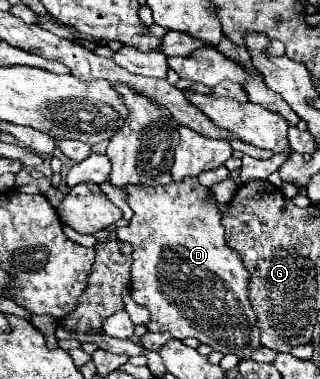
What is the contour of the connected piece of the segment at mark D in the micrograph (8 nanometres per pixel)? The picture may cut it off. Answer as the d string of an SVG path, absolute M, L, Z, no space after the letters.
M187 177L181 183L171 181L159 187L147 185L125 185L121 187L127 195L127 203L133 209L135 217L127 227L117 229L117 239L133 245L133 265L131 265L131 297L145 305L151 313L151 321L147 323L149 331L167 331L175 339L195 337L201 343L211 345L215 351L223 355L233 353L237 357L247 357L259 343L259 329L255 313L247 303L247 281L249 273L243 267L239 255L231 251L223 237L221 211L217 207L215 197L203 185L199 185L197 177Z

